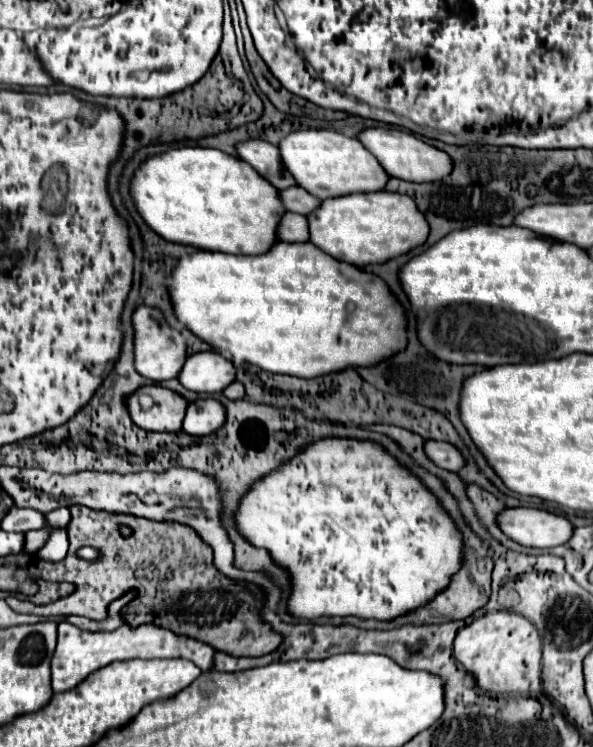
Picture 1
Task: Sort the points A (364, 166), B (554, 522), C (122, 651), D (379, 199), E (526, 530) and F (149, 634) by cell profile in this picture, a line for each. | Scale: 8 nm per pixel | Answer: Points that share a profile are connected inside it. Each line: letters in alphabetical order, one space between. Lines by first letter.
A
B E
C F
D

